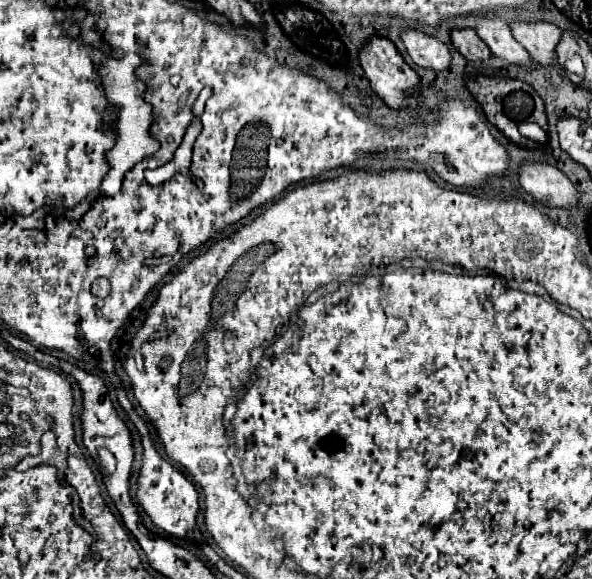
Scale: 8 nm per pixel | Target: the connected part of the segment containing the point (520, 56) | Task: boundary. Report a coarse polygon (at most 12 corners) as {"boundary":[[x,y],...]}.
{"boundary":[[481,18],[479,38],[507,64],[531,66],[531,56],[499,18]]}

